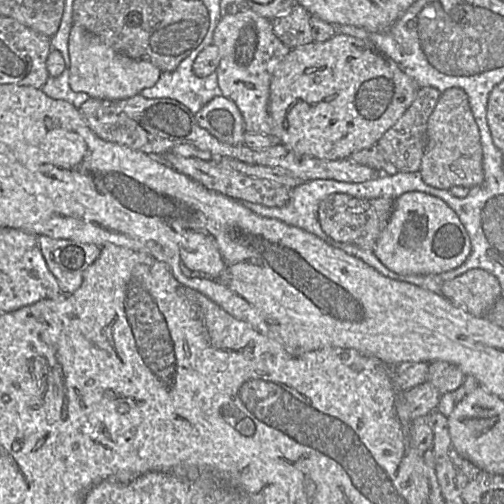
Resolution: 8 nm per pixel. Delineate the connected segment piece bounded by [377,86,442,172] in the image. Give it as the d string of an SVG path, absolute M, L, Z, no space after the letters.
M430 86L419 88L416 97L402 117L378 140L385 160L402 172L419 172L427 141L427 123L442 92Z

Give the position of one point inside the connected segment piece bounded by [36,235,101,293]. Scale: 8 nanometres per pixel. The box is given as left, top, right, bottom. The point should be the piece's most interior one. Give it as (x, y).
(67, 260)

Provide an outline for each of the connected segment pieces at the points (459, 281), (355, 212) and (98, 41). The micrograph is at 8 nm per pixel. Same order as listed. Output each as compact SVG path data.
M474 268L443 282L441 295L468 313L485 317L502 296L502 289L497 277L484 269Z
M334 193L320 203L318 220L323 232L332 241L374 251L377 239L389 221L395 200L381 197L360 199L345 193Z
M73 24L70 30L68 50L70 58L69 85L74 92L83 92L90 98L123 100L153 87L161 71L152 63L135 60L113 50L97 35Z

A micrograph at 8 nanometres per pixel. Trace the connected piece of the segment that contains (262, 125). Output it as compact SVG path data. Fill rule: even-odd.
M251 9L222 17L214 31L213 45L219 53L216 73L222 96L233 101L240 110L246 133L272 135L268 108L271 78L290 48L274 34L271 20Z

